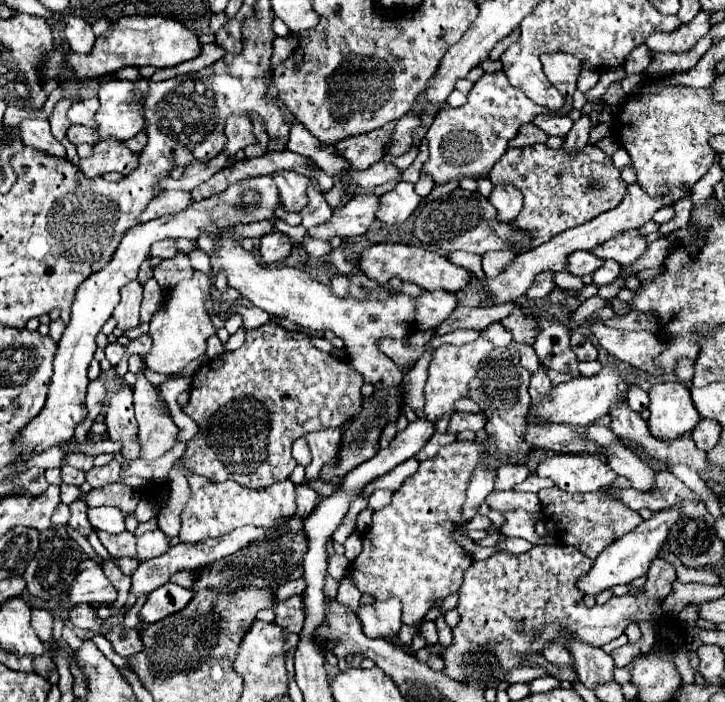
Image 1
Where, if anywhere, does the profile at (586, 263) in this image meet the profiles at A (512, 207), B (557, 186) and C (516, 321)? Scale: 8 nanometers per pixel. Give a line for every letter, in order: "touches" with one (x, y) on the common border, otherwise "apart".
A: apart
B: apart
C: apart

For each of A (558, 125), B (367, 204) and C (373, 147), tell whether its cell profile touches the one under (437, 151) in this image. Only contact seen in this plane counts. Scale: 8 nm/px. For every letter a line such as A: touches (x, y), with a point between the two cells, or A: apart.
A: touches (538, 115)
B: apart
C: apart

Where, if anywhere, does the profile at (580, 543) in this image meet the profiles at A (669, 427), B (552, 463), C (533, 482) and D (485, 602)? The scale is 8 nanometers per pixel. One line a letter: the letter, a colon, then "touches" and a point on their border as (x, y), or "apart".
A: apart
B: touches (579, 491)
C: touches (544, 488)
D: touches (578, 549)

